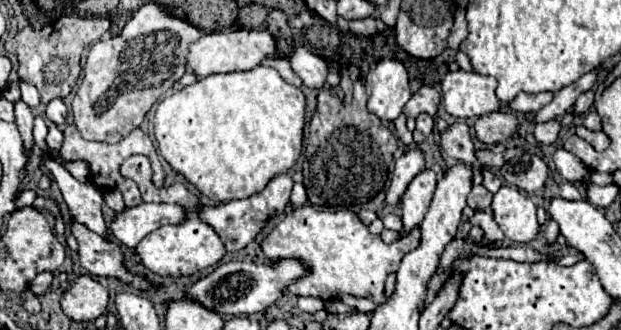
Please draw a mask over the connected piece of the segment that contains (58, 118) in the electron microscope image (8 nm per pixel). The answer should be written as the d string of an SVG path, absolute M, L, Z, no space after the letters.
M55 98L55 100L51 100L47 104L47 118L51 122L55 122L59 128L65 126L65 122L67 122L67 106L63 104L63 100Z

